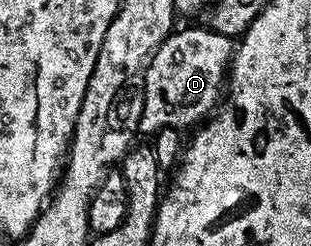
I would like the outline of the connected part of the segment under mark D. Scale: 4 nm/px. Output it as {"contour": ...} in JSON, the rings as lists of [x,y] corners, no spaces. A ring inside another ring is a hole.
{"contour":[[[208,27],[201,28],[175,28],[158,44],[158,50],[144,70],[146,106],[142,109],[142,117],[148,124],[154,125],[155,130],[167,127],[193,130],[199,123],[205,122],[223,100],[236,45],[229,37]]]}

